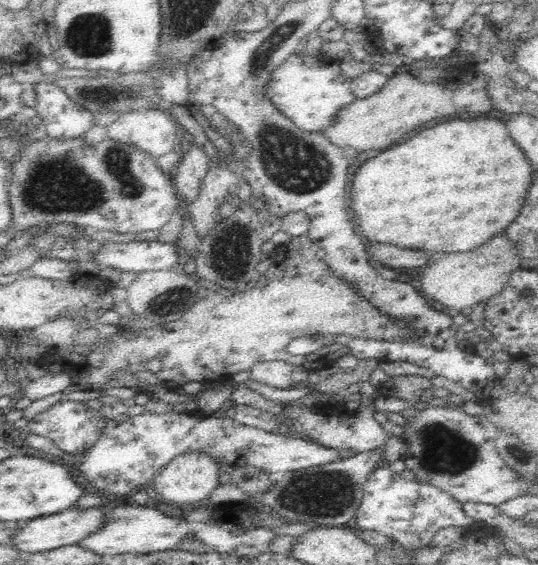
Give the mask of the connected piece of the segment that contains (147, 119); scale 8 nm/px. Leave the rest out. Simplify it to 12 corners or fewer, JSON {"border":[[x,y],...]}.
{"border":[[168,112],[120,113],[105,138],[159,158],[183,143]]}

